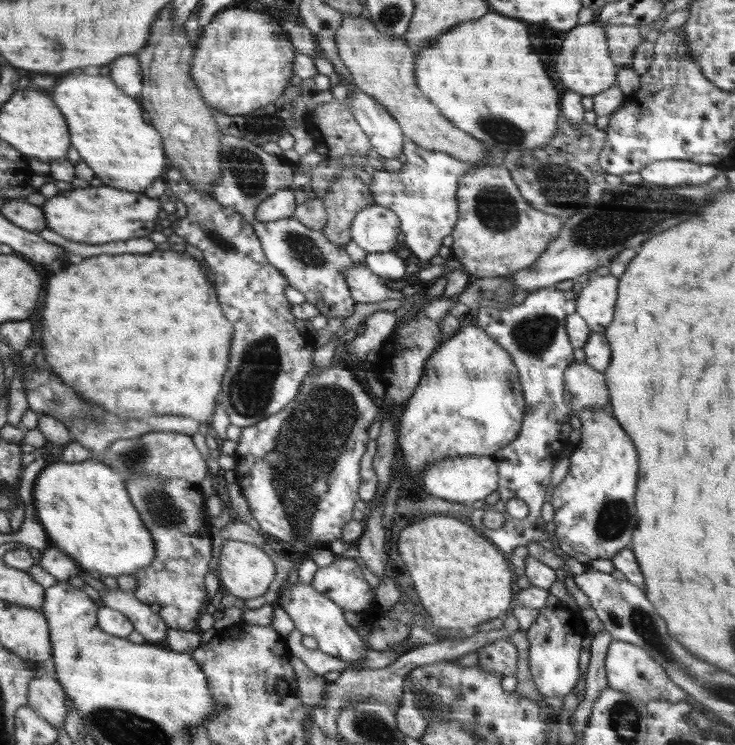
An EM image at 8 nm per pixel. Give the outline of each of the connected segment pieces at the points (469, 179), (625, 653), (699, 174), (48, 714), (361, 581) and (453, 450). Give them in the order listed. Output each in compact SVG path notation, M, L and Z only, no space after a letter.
M482 166L466 172L460 182L461 194L461 218L457 222L457 228L451 234L453 244L450 246L453 256L461 262L473 279L494 278L498 276L510 276L516 271L525 269L534 264L550 241L562 233L561 218L545 211L538 210L522 198L508 169L500 166Z
M614 640L609 644L604 662L607 673L607 682L610 688L624 691L628 696L640 699L644 702L648 701L663 701L670 702L688 702L694 706L694 709L699 709L702 712L704 706L700 702L696 702L694 698L690 698L690 694L686 694L682 688L675 686L663 670L663 666L656 662L648 652L642 650L639 646L623 640Z
M661 160L646 165L639 173L655 185L700 186L712 181L719 172L715 166L689 160Z
M54 658L42 662L42 665L43 672L30 682L28 705L38 709L50 723L54 723L58 728L64 728L70 708L68 694L58 678Z
M334 558L330 566L319 568L313 575L312 586L328 599L332 599L344 613L362 615L362 612L368 612L374 606L372 588L364 578L362 568L352 558Z
M468 324L449 340L440 343L426 359L424 374L414 394L404 402L399 431L396 432L397 450L398 453L402 453L402 458L406 462L412 488L424 486L422 471L432 461L466 455L492 456L497 450L516 440L526 410L524 398L512 357L500 343L496 342L496 338L482 329L480 324Z

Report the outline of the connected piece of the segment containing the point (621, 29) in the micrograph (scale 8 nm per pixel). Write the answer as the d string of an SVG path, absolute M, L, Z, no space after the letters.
M606 25L606 38L613 62L620 68L632 68L632 59L638 45L646 38L640 34L638 26L612 26Z

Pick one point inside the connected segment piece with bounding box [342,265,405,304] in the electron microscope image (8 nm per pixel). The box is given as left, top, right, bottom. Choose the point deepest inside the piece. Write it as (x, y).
(365, 286)

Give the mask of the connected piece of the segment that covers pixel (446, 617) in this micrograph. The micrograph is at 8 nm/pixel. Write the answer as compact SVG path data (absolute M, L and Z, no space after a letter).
M432 516L424 518L416 524L406 526L400 532L397 550L401 560L406 562L408 572L414 580L414 590L420 596L420 604L424 604L426 612L432 616L432 624L437 628L462 629L470 632L473 627L488 620L498 618L498 614L506 612L512 602L512 572L504 558L504 554L492 546L488 540L478 536L472 526L452 518L452 516Z

